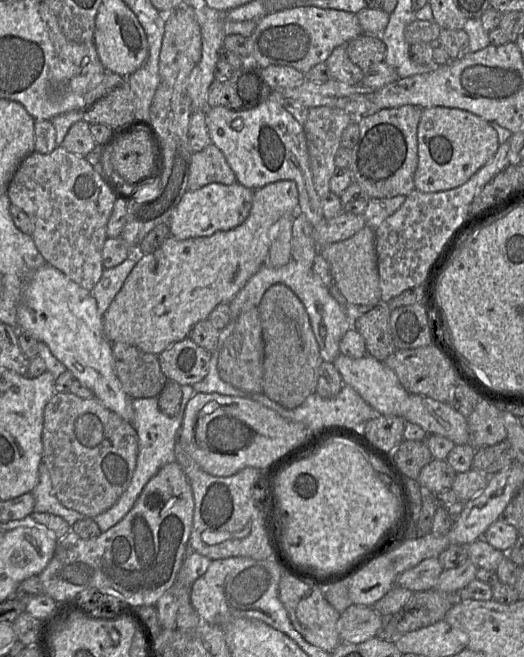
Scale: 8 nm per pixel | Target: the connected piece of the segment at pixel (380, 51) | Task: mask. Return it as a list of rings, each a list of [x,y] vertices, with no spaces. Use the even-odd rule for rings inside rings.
[[[360,35],[345,45],[349,59],[362,70],[382,62],[386,56],[386,45],[379,36]]]

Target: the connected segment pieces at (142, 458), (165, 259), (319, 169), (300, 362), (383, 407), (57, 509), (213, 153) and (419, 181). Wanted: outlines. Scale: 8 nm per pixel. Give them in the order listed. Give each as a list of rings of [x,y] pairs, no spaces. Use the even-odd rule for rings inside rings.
[[[183,385],[182,401],[178,414],[168,417],[158,407],[158,397],[136,398],[133,400],[134,419],[133,427],[138,434],[138,456],[136,468],[127,490],[118,501],[107,511],[95,516],[93,520],[98,524],[101,532],[105,532],[117,524],[134,506],[147,482],[166,464],[176,461],[175,444],[182,426],[184,413],[189,400],[195,394],[193,386]]]
[[[279,180],[254,190],[249,215],[239,226],[228,231],[216,232],[209,237],[185,240],[168,237],[154,252],[142,256],[126,278],[121,290],[103,315],[105,337],[111,343],[124,342],[155,355],[188,338],[198,322],[209,319],[210,313],[220,303],[230,303],[248,280],[267,264],[271,228],[282,216],[298,211],[296,183],[293,180]]]
[[[327,106],[309,108],[307,120],[303,127],[307,140],[313,184],[321,199],[330,192],[330,179],[336,170],[335,157],[341,147],[342,133],[355,120],[355,117],[337,108]]]
[[[281,283],[271,286],[266,291],[258,306],[258,311],[264,342],[263,393],[282,407],[294,409],[316,392],[319,368],[324,361],[308,313],[297,295]]]
[[[340,354],[333,362],[343,382],[351,386],[374,410],[375,414],[403,417],[407,411],[407,398],[410,395],[400,383],[393,370],[371,355],[354,359]]]
[[[43,462],[39,466],[39,483],[31,493],[35,499],[34,512],[46,512],[60,516],[71,527],[76,521],[86,518],[82,513],[61,504],[55,495],[49,471]]]
[[[213,143],[191,156],[187,189],[194,191],[212,183],[231,185],[236,176],[222,151]]]
[[[430,107],[422,111],[418,125],[418,165],[414,174],[415,189],[421,192],[440,192],[466,183],[496,154],[500,143],[497,131],[483,118],[462,109]]]

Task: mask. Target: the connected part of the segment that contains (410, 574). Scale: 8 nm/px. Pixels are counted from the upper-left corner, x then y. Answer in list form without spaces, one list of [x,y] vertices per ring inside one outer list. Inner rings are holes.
[[[428,558],[401,573],[396,579],[396,585],[412,592],[434,589],[443,570],[438,558]]]

